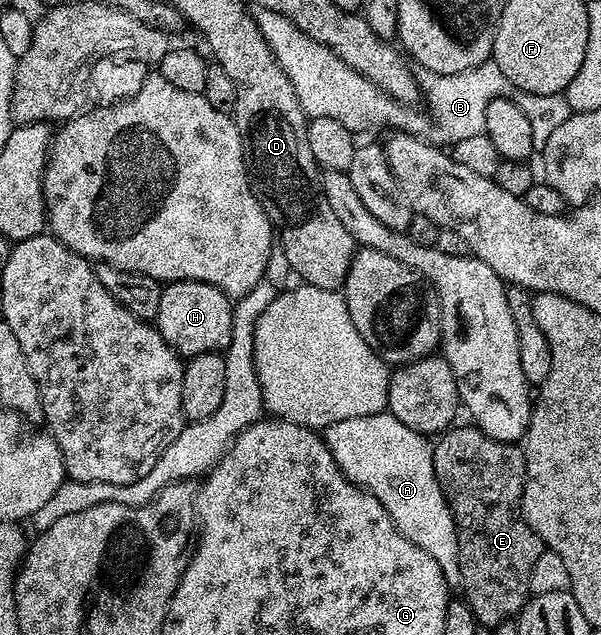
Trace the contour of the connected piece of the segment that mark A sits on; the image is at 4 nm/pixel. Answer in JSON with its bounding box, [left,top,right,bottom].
[324,410,464,593]

